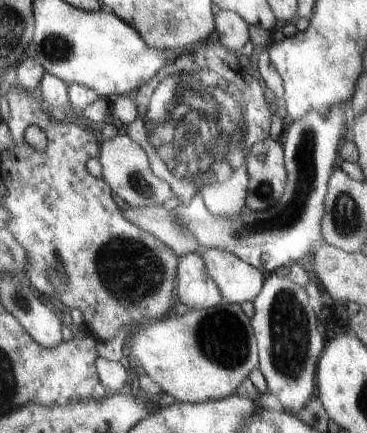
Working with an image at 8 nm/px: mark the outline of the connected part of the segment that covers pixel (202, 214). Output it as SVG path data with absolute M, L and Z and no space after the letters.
M346 102L337 104L336 107L330 109L327 115L311 112L299 121L293 121L289 129L283 133L286 166L289 172L288 184L279 204L272 206L270 211L252 212L247 210L241 215L218 216L211 213L201 194L197 194L189 203L182 203L175 207L180 219L190 228L193 235L196 235L201 250L209 248L227 250L256 266L257 269L264 270L266 275L270 275L277 273L279 267L291 266L295 261L300 261L301 257L305 257L309 252L313 253L321 243L325 243L322 221L325 215L330 179L333 172L339 167L341 144L347 133L345 105L347 105Z

